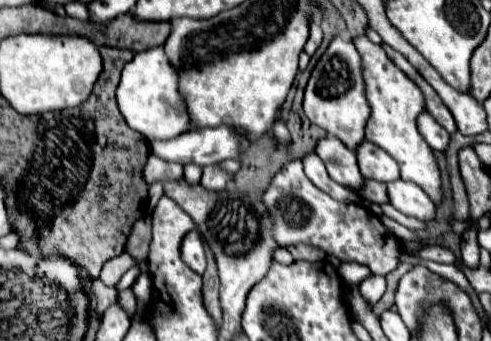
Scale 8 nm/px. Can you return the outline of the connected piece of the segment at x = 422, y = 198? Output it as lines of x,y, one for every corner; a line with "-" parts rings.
395,179
387,183
387,195
389,203
405,215
417,217
421,221
429,221
435,215
435,203
431,203
427,193
415,183

